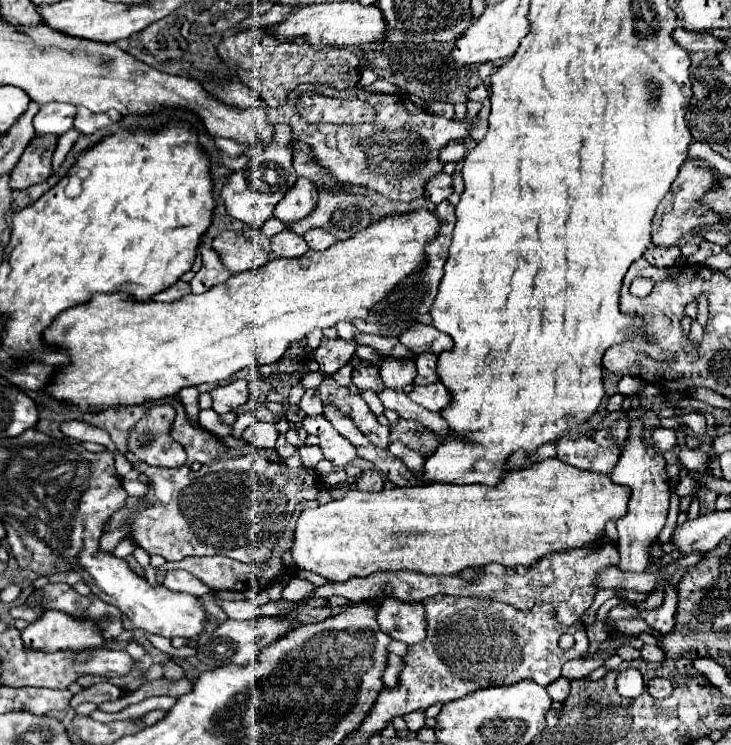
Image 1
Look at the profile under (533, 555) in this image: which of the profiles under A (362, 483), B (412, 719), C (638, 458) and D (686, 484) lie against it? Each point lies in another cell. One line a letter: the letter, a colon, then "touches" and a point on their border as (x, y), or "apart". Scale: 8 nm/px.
A: touches (365, 490)
B: apart
C: touches (628, 499)
D: apart

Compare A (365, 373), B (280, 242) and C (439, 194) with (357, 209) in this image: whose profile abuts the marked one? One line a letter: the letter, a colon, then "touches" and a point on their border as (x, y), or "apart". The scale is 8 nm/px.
A: apart
B: touches (294, 232)
C: apart

